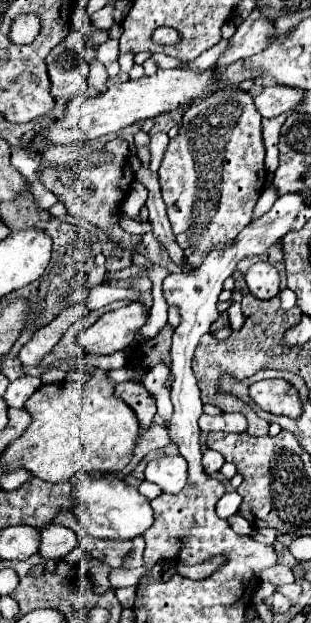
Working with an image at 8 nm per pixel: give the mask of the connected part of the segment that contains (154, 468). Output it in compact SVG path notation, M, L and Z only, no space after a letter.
M181 455L149 461L145 479L157 483L165 493L179 493L187 485L187 461Z

